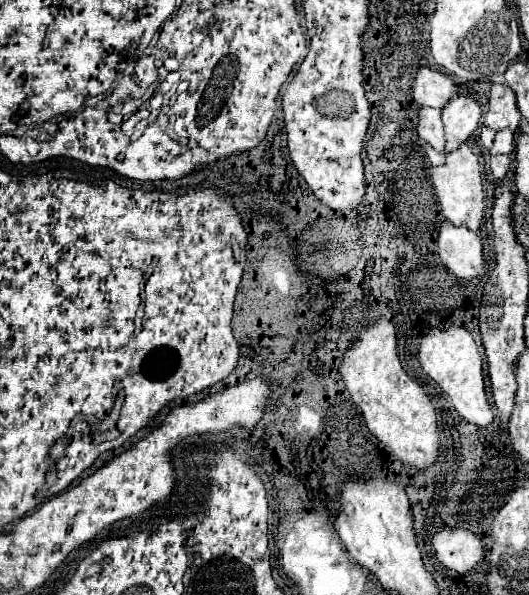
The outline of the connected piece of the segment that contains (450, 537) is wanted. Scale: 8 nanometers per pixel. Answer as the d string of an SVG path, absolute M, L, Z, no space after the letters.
M443 528L433 536L431 544L439 564L457 574L469 572L485 558L483 536L463 528Z

